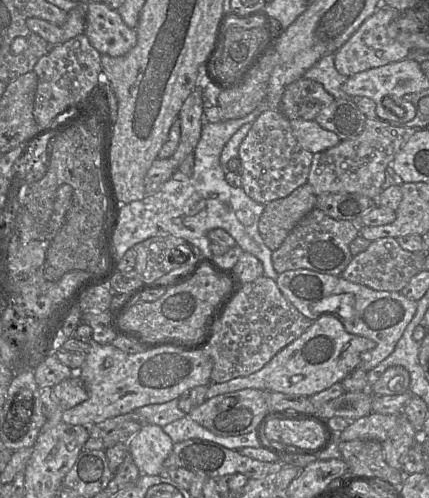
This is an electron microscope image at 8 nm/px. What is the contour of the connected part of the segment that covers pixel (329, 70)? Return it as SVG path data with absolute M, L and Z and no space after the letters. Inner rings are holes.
M334 54L322 57L313 67L308 69L304 78L320 83L335 99L350 98L343 91L348 77L341 75L334 65Z

